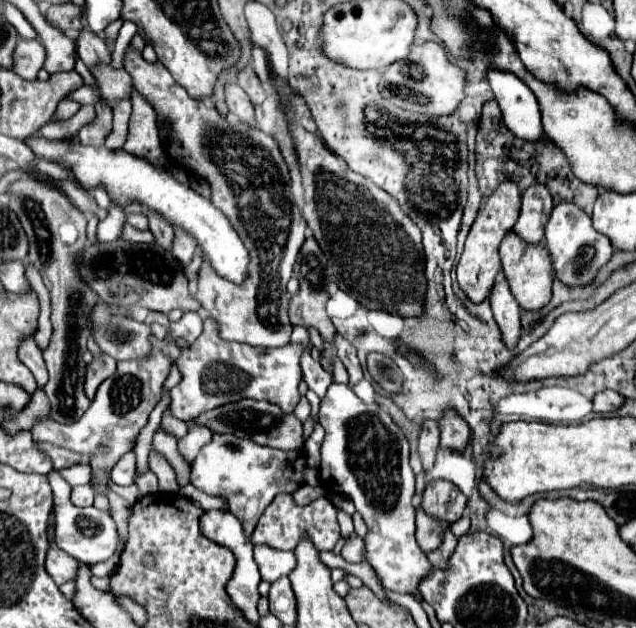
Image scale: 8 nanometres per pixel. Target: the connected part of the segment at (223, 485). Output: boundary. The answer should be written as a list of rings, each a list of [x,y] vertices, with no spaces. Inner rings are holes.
[[[214,433],[212,443],[204,445],[198,453],[198,457],[192,461],[192,475],[190,475],[190,483],[194,487],[198,487],[200,491],[204,491],[204,485],[208,495],[214,497],[224,497],[230,505],[230,511],[242,521],[244,531],[252,533],[252,529],[256,527],[262,511],[270,505],[270,501],[278,495],[278,493],[296,493],[302,485],[304,485],[304,469],[306,469],[306,457],[302,453],[288,453],[288,451],[280,451],[280,449],[268,449],[262,447],[258,443],[254,443],[252,439],[242,439],[230,433]]]

